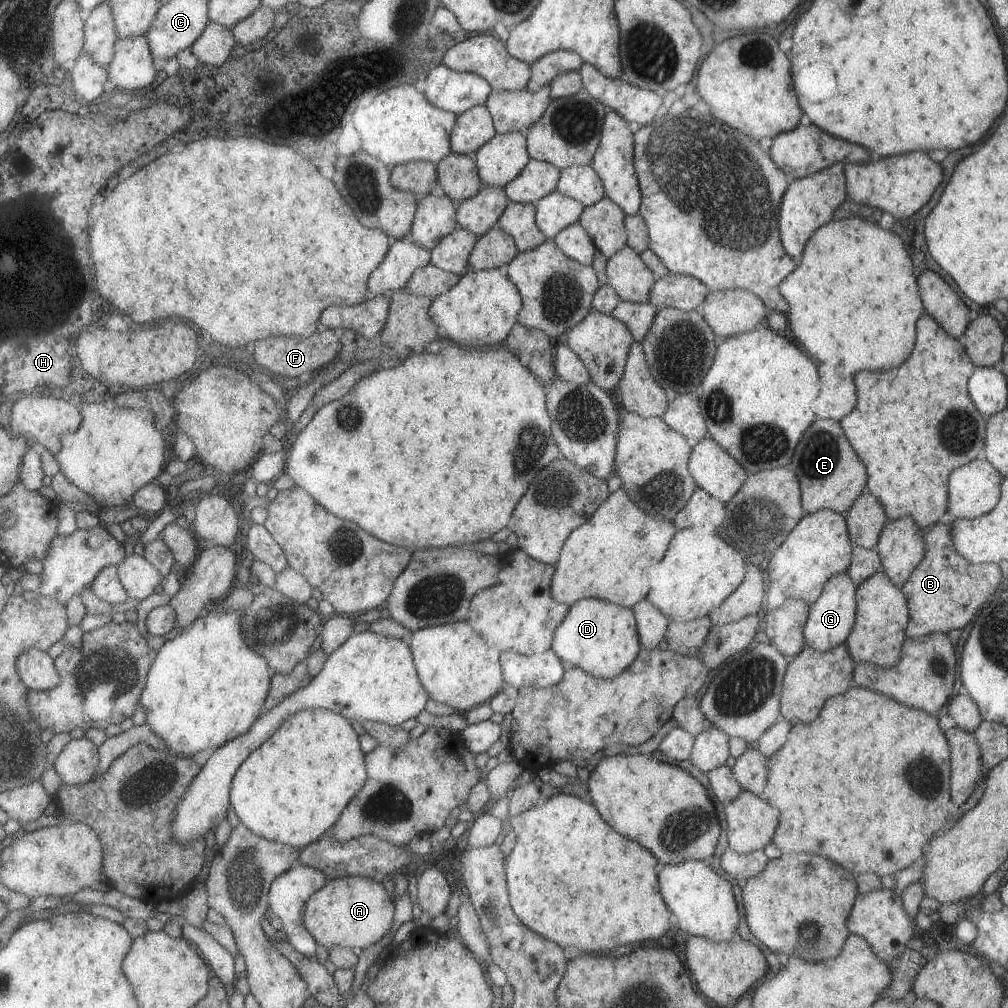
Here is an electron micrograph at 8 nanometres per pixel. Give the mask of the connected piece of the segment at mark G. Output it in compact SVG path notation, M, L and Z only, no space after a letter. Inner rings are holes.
M846 572L830 576L824 582L819 598L808 607L807 620L802 630L805 647L823 654L845 642L856 621L855 591L856 586Z

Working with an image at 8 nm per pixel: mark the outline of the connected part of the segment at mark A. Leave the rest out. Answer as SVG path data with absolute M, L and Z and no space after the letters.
M345 876L327 879L305 902L302 913L303 926L315 940L316 945L347 948L356 955L364 948L382 940L393 923L394 904L392 896L382 884L361 876Z

